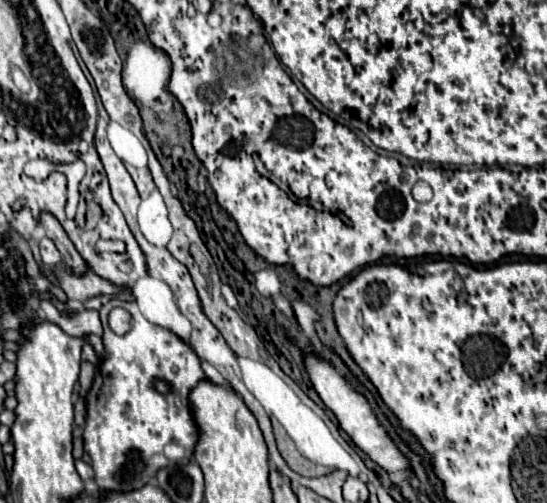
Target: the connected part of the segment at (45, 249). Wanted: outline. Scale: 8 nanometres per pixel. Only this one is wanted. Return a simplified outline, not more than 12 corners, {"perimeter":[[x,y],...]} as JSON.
{"perimeter":[[50,238],[40,240],[40,256],[46,266],[62,262]]}

